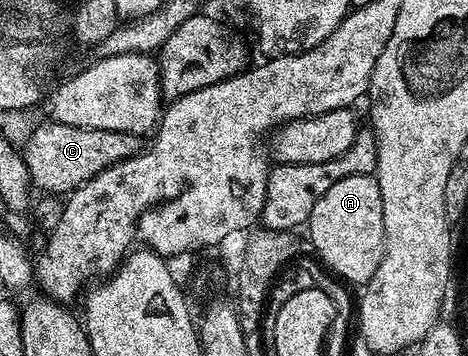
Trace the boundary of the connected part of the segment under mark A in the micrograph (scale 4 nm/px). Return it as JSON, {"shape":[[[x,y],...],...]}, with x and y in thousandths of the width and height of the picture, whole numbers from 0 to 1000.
{"shape":[[[801,489],[739,494],[707,520],[671,576],[669,596],[658,610],[654,649],[665,702],[675,702],[677,722],[714,770],[729,772],[744,795],[763,795],[763,801],[786,795],[791,778],[799,778],[821,719],[821,601],[812,522]]]}

